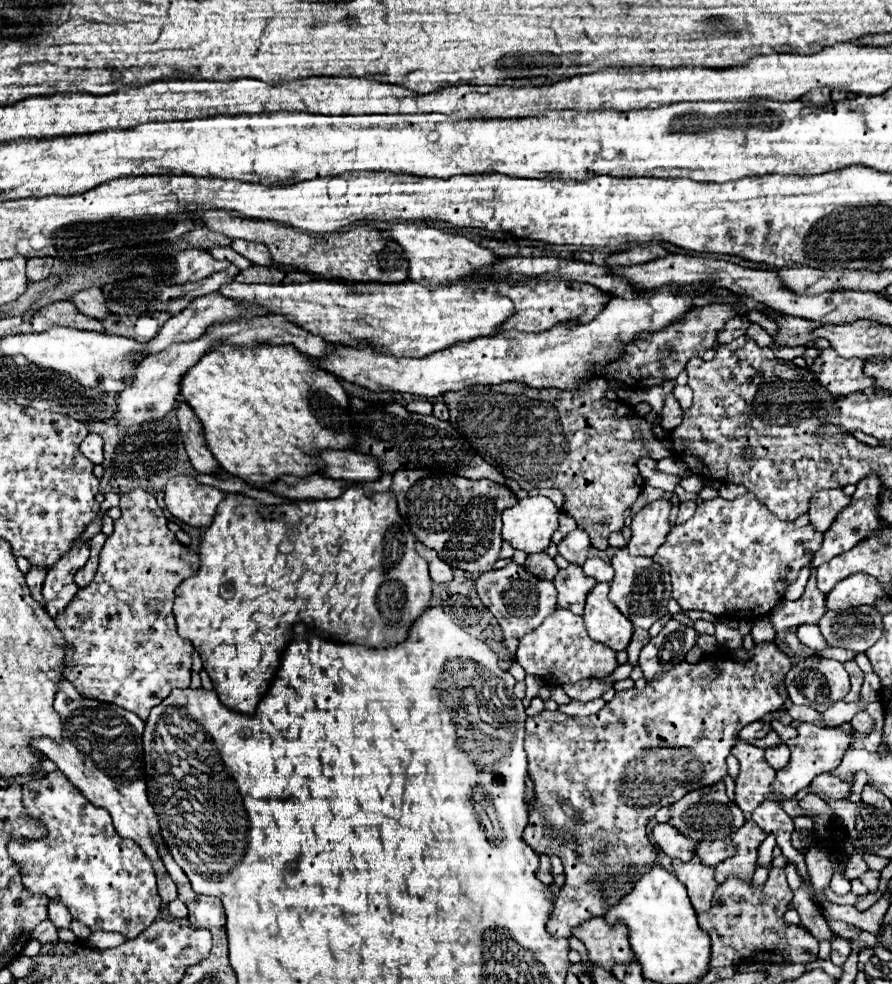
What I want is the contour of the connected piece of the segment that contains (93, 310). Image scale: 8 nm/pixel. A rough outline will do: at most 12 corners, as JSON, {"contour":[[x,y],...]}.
{"contour":[[84,288],[70,296],[78,312],[104,318],[108,314],[100,288]]}

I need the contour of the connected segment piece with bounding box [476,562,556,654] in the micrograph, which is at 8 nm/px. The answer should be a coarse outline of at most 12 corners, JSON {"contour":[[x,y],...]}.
{"contour":[[510,562],[476,580],[510,654],[556,610],[550,580]]}

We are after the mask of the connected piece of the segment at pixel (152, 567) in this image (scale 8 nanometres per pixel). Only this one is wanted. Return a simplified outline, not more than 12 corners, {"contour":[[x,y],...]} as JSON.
{"contour":[[152,494],[56,618],[64,678],[146,720],[190,686],[176,586],[198,554]]}

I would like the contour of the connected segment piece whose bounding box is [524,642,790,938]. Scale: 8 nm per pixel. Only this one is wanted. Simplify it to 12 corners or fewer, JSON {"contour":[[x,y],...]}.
{"contour":[[790,656],[680,662],[592,716],[526,718],[548,934],[648,866],[646,824],[726,776]]}

